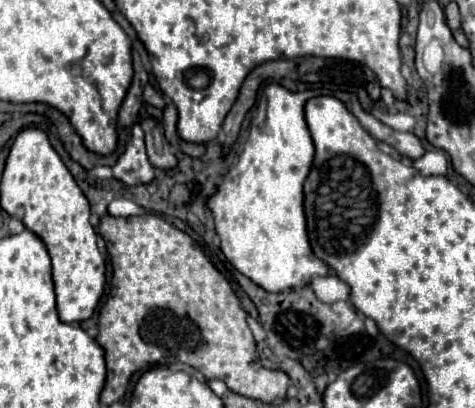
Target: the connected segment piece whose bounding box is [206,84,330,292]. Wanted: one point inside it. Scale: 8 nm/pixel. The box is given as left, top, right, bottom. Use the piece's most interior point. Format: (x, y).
(258, 209)

